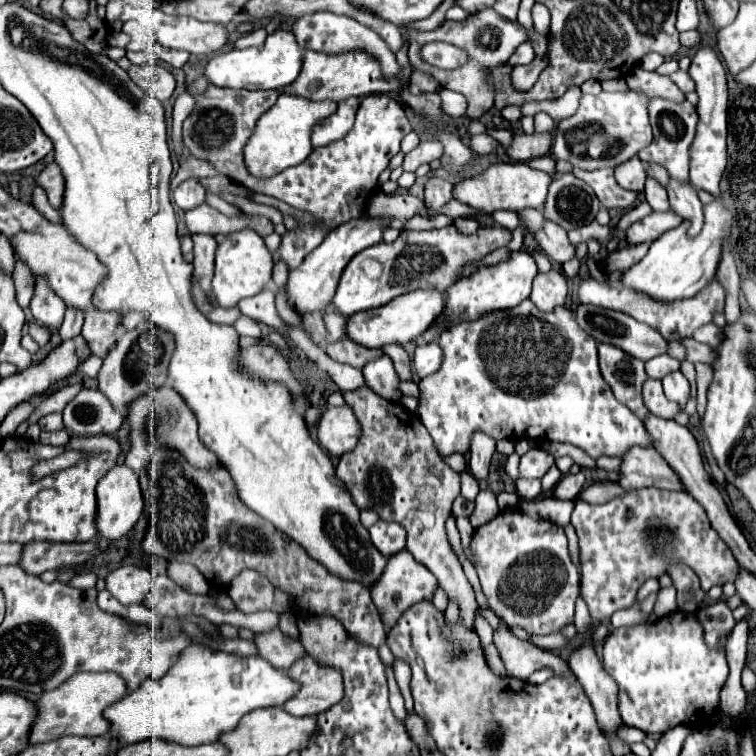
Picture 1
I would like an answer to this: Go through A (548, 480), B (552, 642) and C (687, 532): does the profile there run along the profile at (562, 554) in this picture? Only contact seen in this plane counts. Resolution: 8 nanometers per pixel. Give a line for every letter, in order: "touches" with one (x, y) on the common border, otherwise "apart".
A: apart
B: touches (544, 634)
C: touches (579, 583)

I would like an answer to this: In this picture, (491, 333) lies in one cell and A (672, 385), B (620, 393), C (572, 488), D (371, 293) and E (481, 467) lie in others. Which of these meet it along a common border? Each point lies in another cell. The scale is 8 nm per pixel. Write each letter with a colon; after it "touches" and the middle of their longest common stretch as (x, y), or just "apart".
A: apart
B: touches (611, 389)
C: apart
D: apart
E: touches (482, 433)

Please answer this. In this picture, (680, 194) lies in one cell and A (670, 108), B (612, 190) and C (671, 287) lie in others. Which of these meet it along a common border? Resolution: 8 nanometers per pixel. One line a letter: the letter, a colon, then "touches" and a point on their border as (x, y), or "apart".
A: touches (678, 180)
B: apart
C: touches (700, 228)

